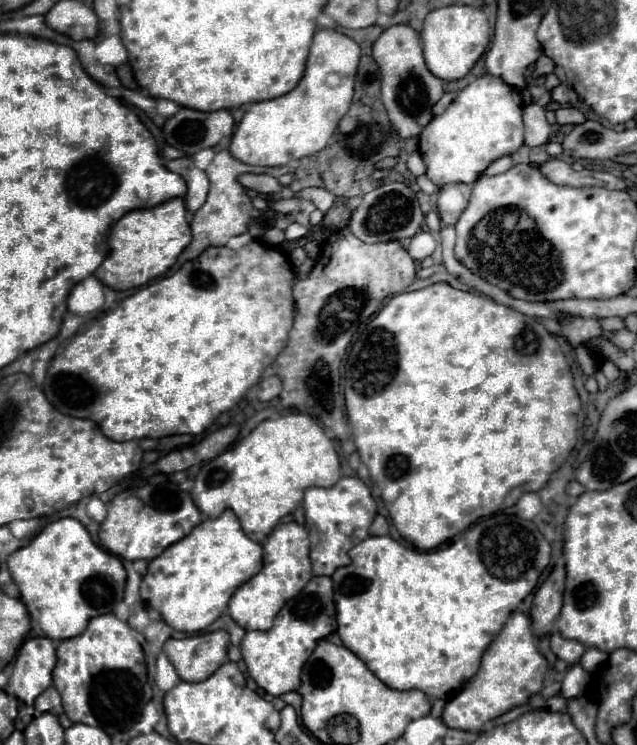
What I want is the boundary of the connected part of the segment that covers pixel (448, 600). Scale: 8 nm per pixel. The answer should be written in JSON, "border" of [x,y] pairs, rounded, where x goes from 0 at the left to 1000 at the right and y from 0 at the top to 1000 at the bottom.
{"border":[[[777,689],[771,694],[755,697],[749,705],[733,710],[730,715],[714,719],[708,732],[683,740],[655,740],[655,737],[639,737],[636,732],[623,729],[614,721],[576,721],[564,732],[557,732],[548,740],[551,758],[535,761],[523,769],[523,791],[526,791],[526,812],[529,812],[529,850],[545,871],[551,871],[608,922],[614,925],[658,925],[670,930],[677,938],[702,938],[711,930],[724,925],[727,917],[733,917],[752,898],[755,882],[768,863],[777,858],[777,852],[790,844],[796,828],[812,817],[812,812],[840,791],[843,777],[849,766],[862,758],[862,745],[865,745],[865,732],[852,723],[849,713],[840,707],[837,699],[818,697],[812,691],[793,691],[793,689]]]}

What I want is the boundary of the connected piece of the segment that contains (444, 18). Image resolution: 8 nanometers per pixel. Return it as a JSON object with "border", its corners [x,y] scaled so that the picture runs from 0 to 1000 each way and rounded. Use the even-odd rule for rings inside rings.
{"border":[[[708,7],[708,9],[692,9],[686,15],[677,15],[661,42],[667,85],[673,95],[695,109],[724,106],[743,93],[743,87],[761,71],[768,60],[768,50],[771,50],[771,36],[765,20],[749,9]]]}

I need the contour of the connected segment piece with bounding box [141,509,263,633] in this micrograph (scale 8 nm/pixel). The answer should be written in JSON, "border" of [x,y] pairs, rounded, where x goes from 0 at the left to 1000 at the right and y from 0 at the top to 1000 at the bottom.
{"border":[[[356,683],[341,697],[322,697],[303,715],[234,753],[221,801],[246,817],[272,844],[309,850],[328,842],[356,817],[369,791],[403,772],[410,758],[413,734],[381,715],[369,689]]]}

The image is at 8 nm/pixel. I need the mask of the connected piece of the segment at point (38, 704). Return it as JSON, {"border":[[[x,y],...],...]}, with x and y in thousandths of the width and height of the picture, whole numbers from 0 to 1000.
{"border":[[[83,922],[71,925],[71,930],[64,930],[64,933],[55,938],[55,952],[64,954],[64,957],[96,960],[96,957],[99,957],[99,949],[96,949],[96,936],[93,936],[89,925],[83,925]]]}

